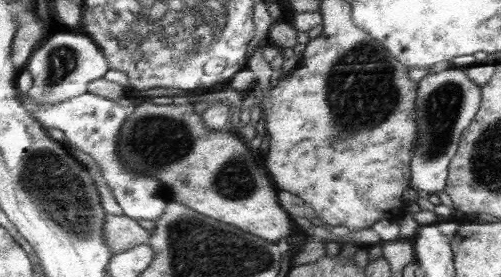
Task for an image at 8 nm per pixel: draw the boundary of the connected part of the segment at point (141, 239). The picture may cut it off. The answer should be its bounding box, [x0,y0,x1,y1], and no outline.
[103,213,152,256]

